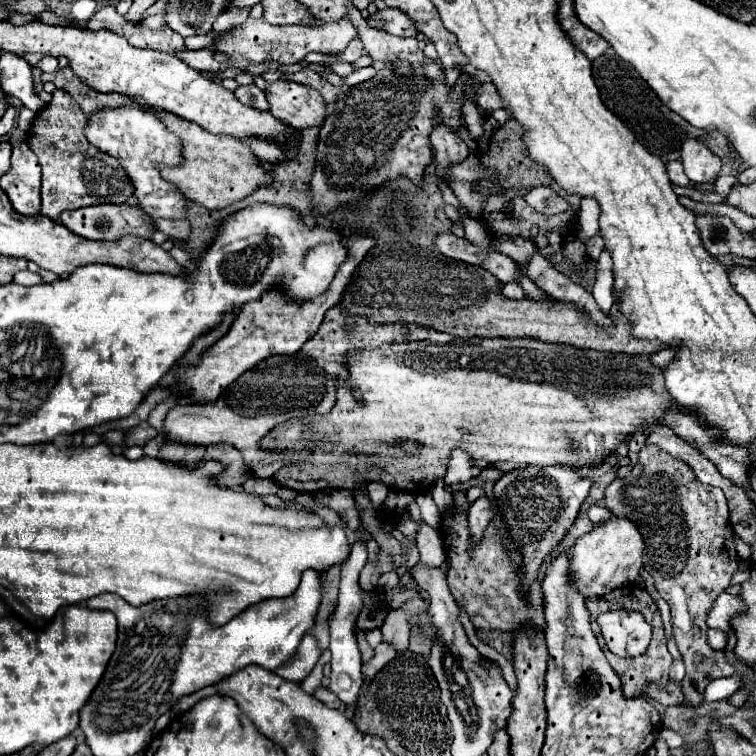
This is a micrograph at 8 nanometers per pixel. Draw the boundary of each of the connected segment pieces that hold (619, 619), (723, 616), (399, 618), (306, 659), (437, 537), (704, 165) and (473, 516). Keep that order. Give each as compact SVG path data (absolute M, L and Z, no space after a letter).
M614 610L597 618L607 648L615 656L639 656L651 640L651 626L638 612Z
M721 594L715 600L715 604L713 604L713 608L711 608L709 616L707 616L709 628L715 628L715 630L721 630L721 632L729 634L729 630L731 630L731 616L735 612L739 612L739 610L743 610L743 600L739 596Z
M413 598L409 602L405 602L399 610L393 610L381 632L383 632L383 640L393 644L397 652L405 652L409 646L409 634L411 634L411 618L419 616L425 610L425 602L423 598Z
M305 634L295 656L287 664L277 668L275 674L279 674L285 680L291 680L291 682L301 682L305 676L309 676L309 672L313 670L313 666L319 660L319 656L321 656L321 650L317 648L317 640L313 638L313 634Z
M421 522L415 538L417 538L417 548L421 552L419 562L427 566L441 566L445 562L445 550L439 530L431 528L427 522Z
M689 138L681 146L681 162L691 182L711 182L719 176L721 158L715 156L705 142Z
M487 496L477 498L471 506L469 506L469 528L471 528L471 536L477 542L479 538L483 538L483 530L489 524L489 520L493 518L491 512L491 500Z

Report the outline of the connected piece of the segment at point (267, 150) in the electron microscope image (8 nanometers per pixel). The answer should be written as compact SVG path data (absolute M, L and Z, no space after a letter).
M251 140L251 148L253 148L255 156L259 160L263 160L265 164L273 162L275 158L285 158L285 150L283 148L275 148L275 144L269 144L269 142L255 142L255 140Z

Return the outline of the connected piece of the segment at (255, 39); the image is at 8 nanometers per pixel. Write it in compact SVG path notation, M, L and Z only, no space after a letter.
M247 18L243 24L233 26L227 32L219 32L213 40L213 52L215 54L227 54L229 56L229 68L235 68L239 72L247 72L249 66L263 64L263 62L277 62L277 64L297 64L301 62L309 52L323 52L323 54L339 54L347 48L347 44L357 36L355 26L349 20L339 22L323 22L321 26L273 26L265 20L253 20Z

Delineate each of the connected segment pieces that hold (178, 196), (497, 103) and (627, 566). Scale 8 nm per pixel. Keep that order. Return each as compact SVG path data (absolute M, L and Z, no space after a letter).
M137 102L119 108L103 108L87 118L85 138L89 140L89 144L105 154L115 156L119 164L123 164L123 170L127 172L135 188L133 196L137 198L137 204L145 214L149 214L151 218L187 218L189 200L159 174L161 164L179 166L183 162L183 146L181 140L165 128L163 120L157 116L157 110L143 110Z
M483 84L479 88L479 110L491 114L497 108L503 108L503 100L499 100L499 92L495 92L493 84Z
M611 516L605 524L599 524L591 532L583 534L571 554L571 578L585 598L601 598L615 588L633 584L639 578L643 536L639 528L625 516Z

